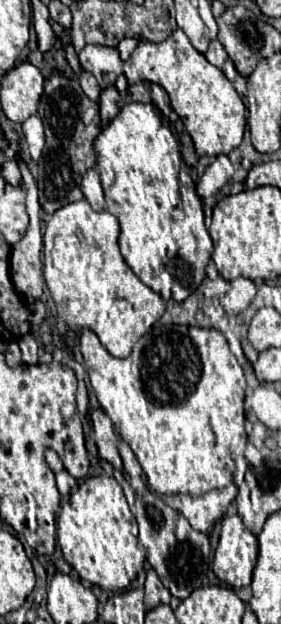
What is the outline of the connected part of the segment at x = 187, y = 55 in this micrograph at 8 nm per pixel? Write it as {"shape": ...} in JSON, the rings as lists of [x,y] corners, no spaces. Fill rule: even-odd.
{"shape":[[[181,28],[163,42],[141,40],[129,60],[119,58],[117,48],[89,44],[79,52],[79,62],[85,72],[91,72],[101,88],[113,86],[119,74],[125,74],[129,84],[153,82],[159,84],[171,100],[171,108],[181,118],[185,130],[193,138],[197,156],[219,156],[235,150],[245,134],[245,104],[235,92],[225,74],[207,62],[207,58],[193,48]]]}

